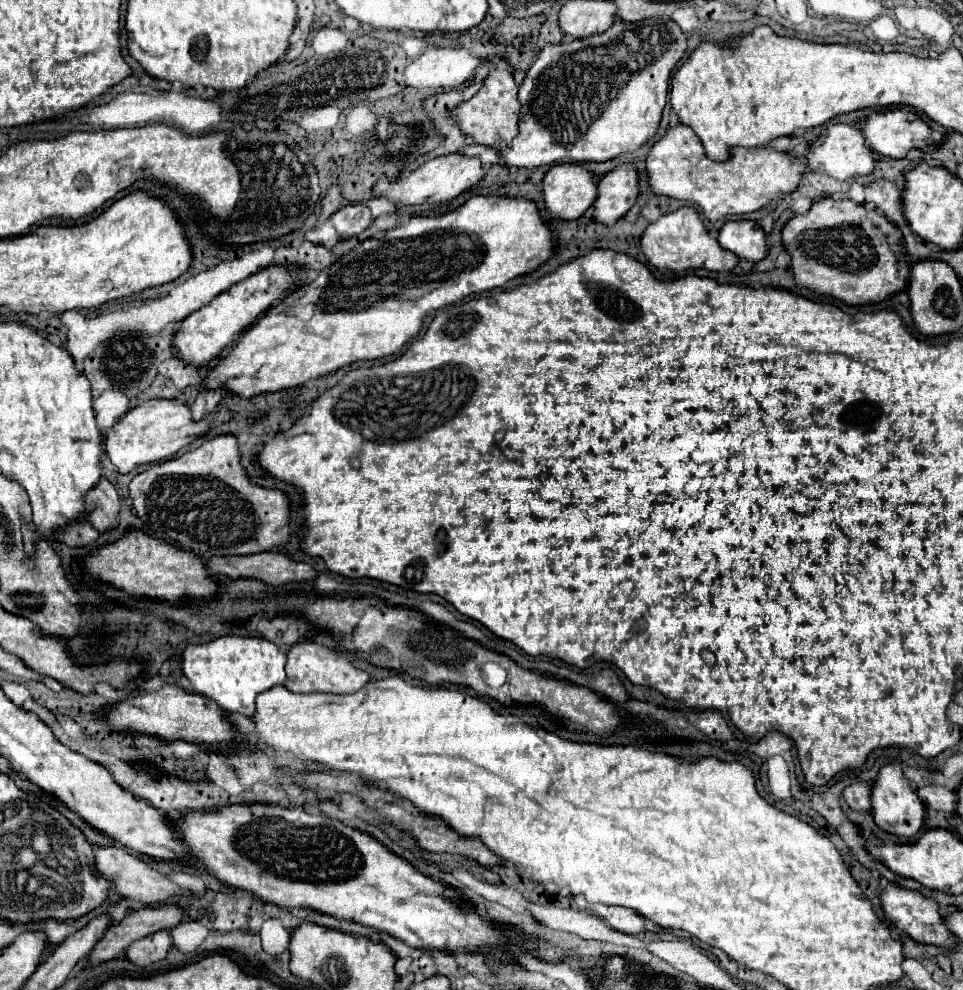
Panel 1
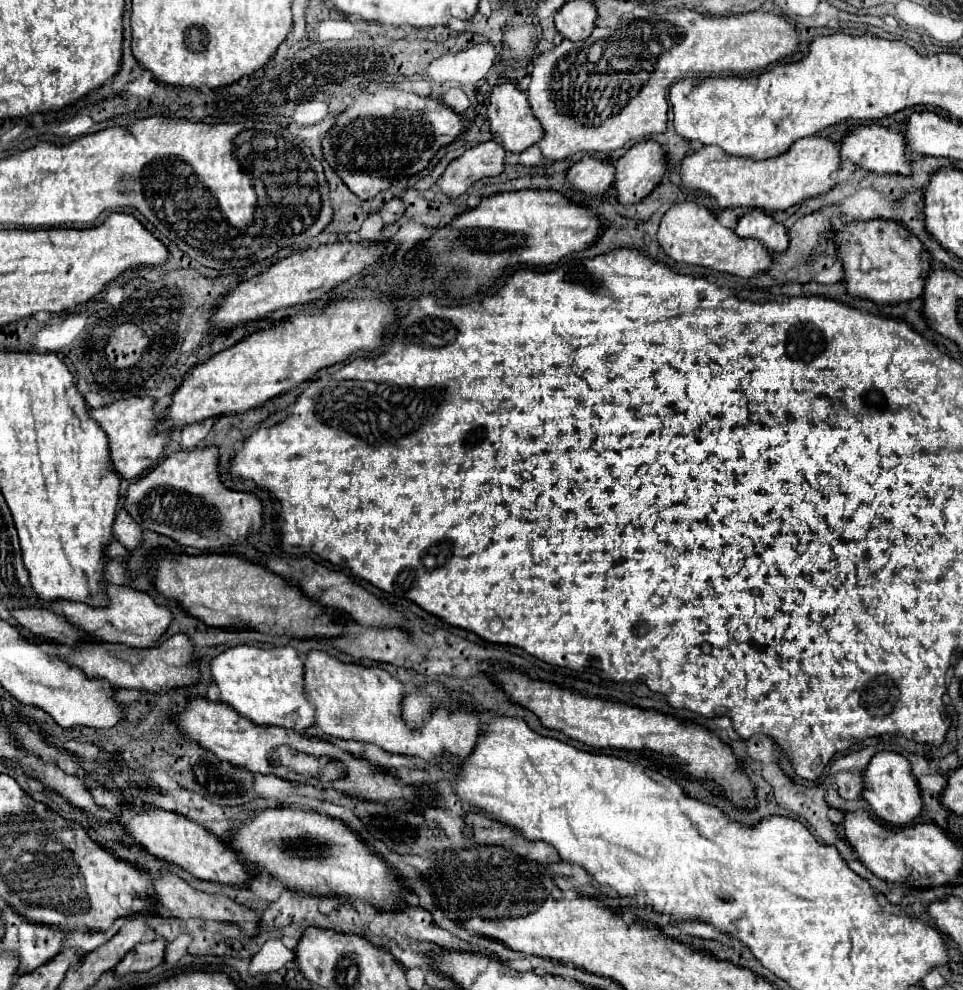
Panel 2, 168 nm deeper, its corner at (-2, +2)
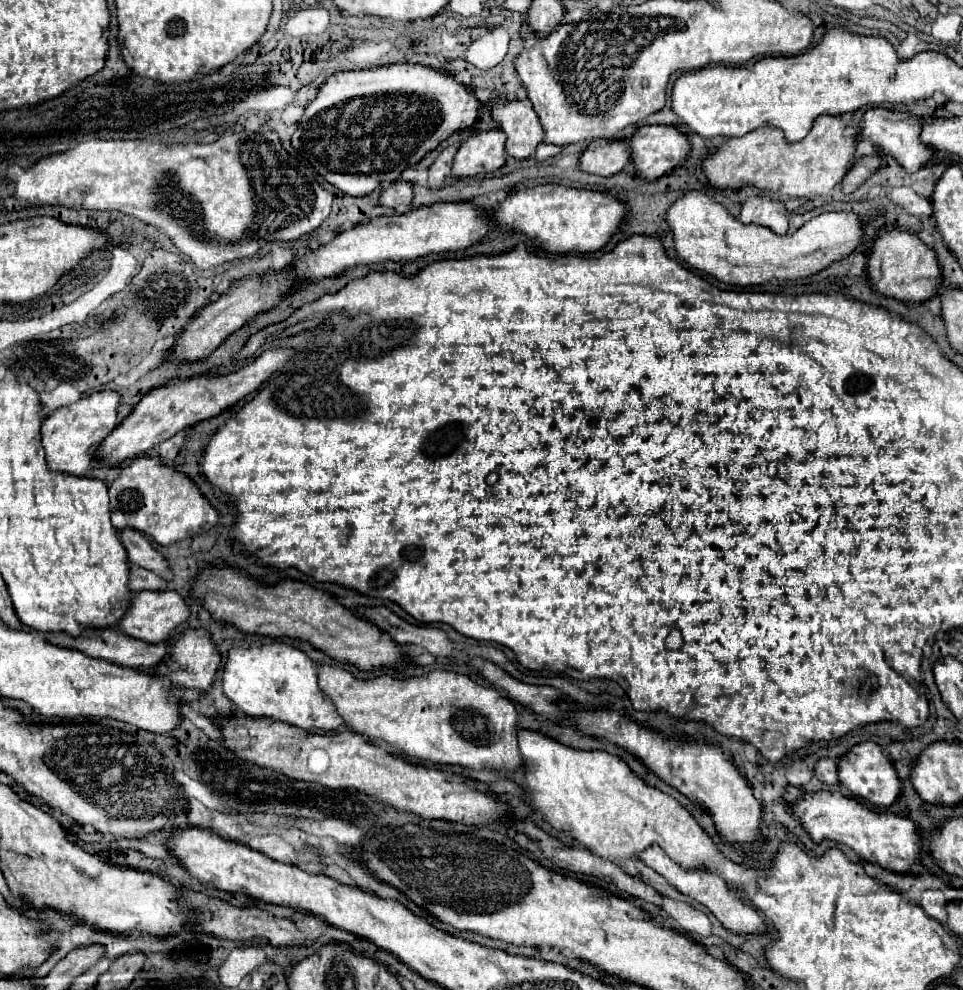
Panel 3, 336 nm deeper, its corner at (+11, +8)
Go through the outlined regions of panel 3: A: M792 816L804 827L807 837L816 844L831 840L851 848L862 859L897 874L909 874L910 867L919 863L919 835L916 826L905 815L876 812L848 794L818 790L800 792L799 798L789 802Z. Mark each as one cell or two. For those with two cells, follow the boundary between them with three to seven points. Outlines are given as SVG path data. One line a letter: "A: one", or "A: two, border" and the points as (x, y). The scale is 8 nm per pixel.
A: one

